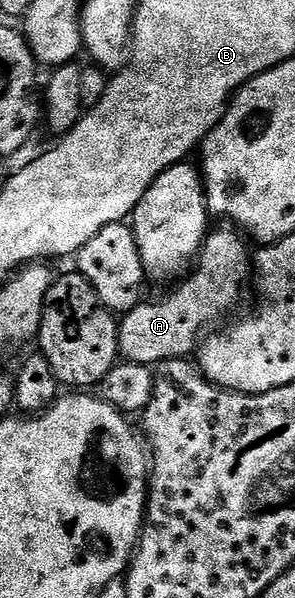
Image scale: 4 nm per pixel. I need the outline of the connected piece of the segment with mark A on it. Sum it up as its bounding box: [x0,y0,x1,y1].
[119,229,249,367]

